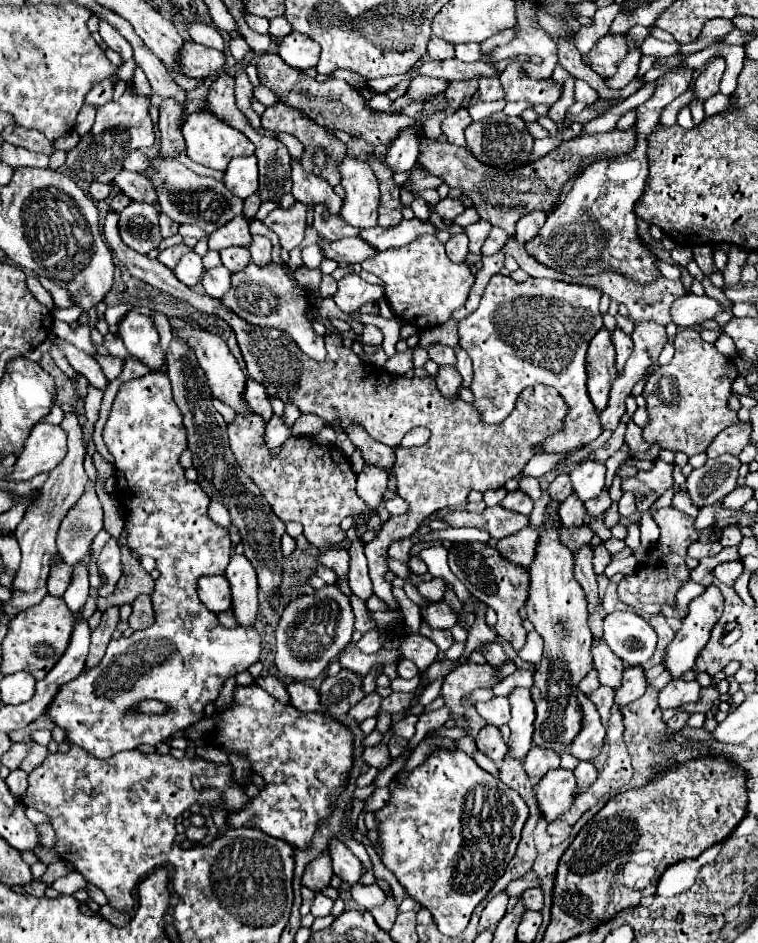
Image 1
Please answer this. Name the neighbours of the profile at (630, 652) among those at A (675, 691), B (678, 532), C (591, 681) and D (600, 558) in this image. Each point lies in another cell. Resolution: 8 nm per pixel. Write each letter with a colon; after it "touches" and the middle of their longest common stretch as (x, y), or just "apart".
A: apart
B: touches (635, 611)
C: apart
D: apart

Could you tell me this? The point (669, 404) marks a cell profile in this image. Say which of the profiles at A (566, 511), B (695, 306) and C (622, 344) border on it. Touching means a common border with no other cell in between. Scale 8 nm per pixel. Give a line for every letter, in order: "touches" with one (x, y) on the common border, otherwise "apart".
A: apart
B: touches (689, 327)
C: apart

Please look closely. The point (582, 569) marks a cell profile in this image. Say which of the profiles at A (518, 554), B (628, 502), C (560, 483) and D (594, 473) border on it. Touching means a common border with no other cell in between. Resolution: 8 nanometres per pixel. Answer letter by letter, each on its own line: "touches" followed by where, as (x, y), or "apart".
A: apart
B: apart
C: apart
D: apart

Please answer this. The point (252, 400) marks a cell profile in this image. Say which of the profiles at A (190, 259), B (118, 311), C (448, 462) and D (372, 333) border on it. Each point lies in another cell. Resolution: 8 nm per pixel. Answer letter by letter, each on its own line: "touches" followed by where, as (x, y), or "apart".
A: apart
B: apart
C: touches (262, 385)
D: apart

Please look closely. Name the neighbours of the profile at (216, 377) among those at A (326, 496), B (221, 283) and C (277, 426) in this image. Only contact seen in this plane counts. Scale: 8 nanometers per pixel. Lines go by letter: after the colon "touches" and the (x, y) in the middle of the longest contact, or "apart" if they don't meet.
A: touches (243, 413)
B: apart
C: apart

